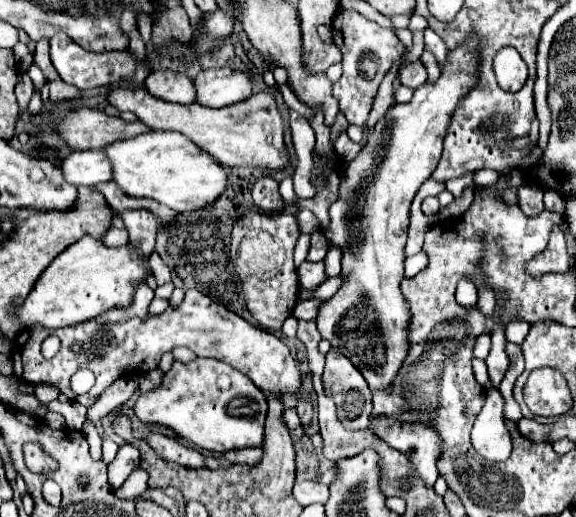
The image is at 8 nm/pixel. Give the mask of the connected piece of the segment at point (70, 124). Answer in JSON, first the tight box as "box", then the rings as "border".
{"box":[59,108,151,150],"border":[[[79,108],[59,122],[59,134],[73,150],[103,150],[111,142],[135,138],[151,128],[143,122],[125,122],[111,118],[103,110]]]}

